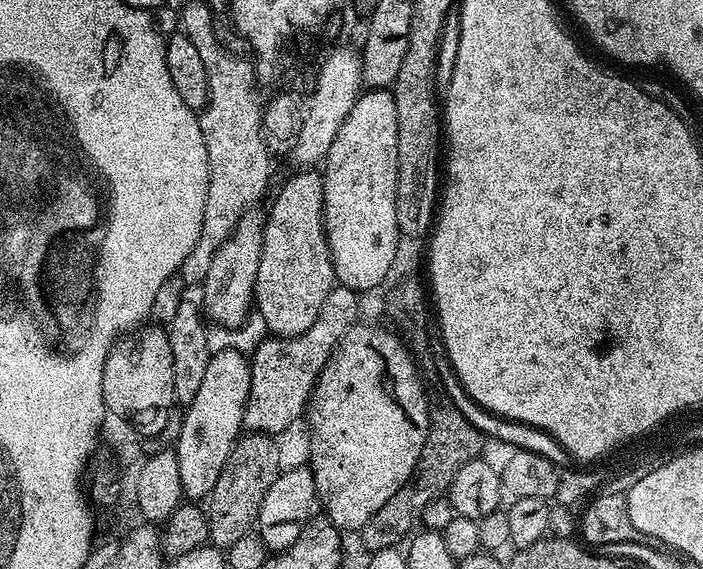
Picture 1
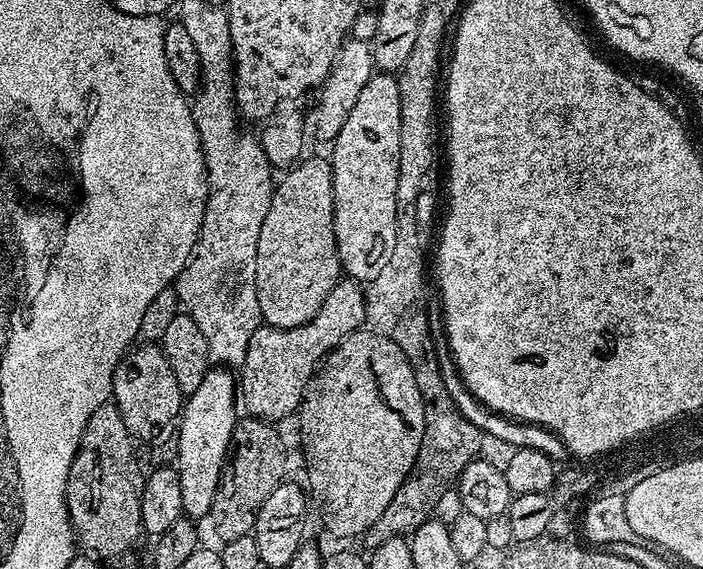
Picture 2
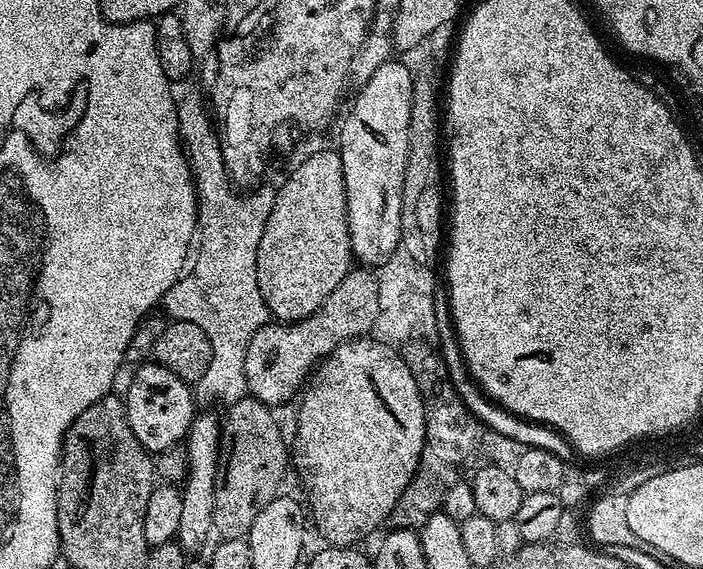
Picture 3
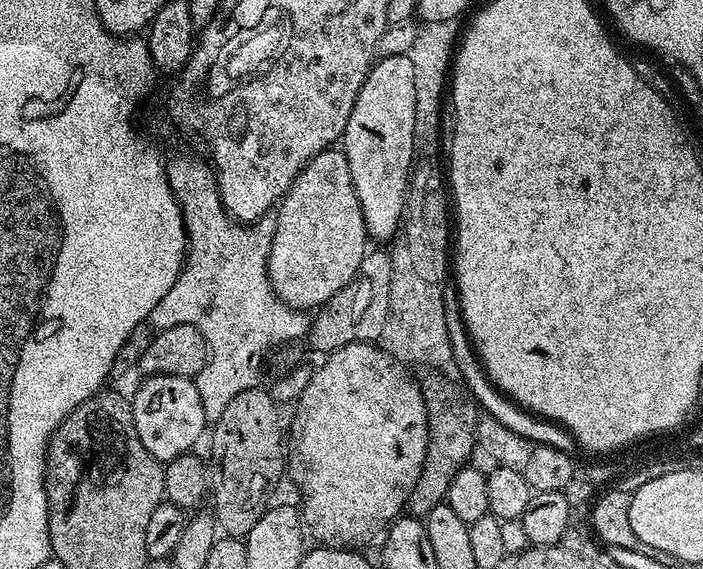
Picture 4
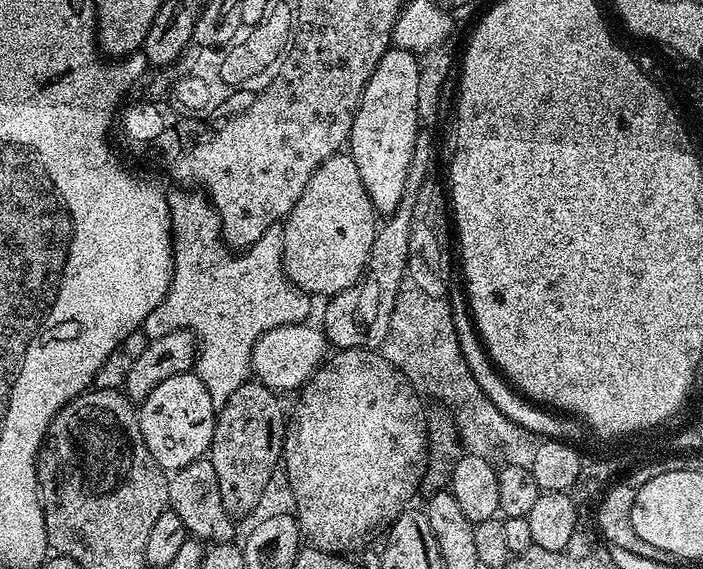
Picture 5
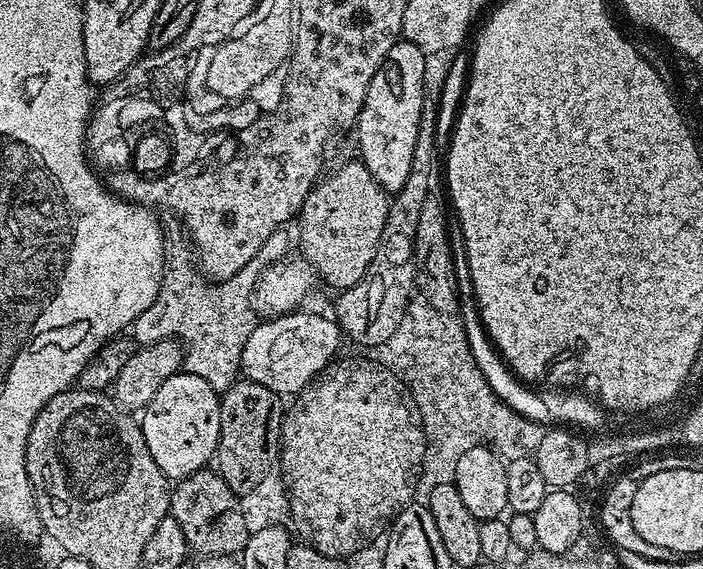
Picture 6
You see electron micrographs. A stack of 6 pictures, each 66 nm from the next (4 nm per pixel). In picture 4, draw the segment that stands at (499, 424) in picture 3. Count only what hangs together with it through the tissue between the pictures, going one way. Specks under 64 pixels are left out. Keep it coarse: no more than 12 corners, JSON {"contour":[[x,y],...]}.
{"contour":[[450,291],[445,309],[461,372],[506,430],[575,457],[567,428],[520,407],[492,385]]}

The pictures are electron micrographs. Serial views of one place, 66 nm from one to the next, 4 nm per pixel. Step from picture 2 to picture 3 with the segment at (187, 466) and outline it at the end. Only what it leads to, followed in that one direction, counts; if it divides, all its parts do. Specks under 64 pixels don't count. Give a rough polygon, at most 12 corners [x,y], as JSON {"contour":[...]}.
{"contour":[[204,410],[186,437],[178,543],[213,535],[221,421]]}

